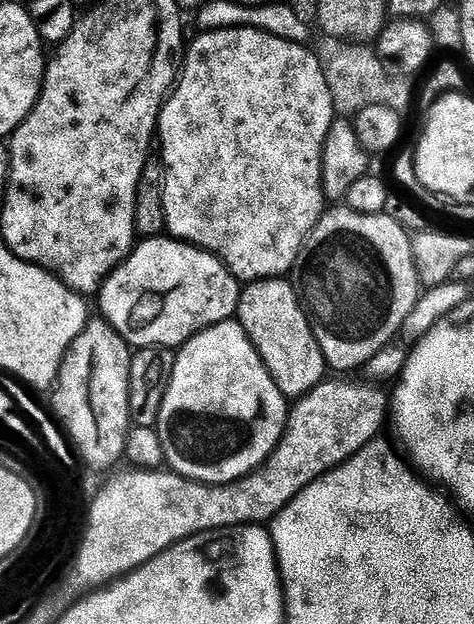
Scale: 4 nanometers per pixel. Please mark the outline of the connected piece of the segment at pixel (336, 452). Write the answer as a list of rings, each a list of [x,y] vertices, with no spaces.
[[[326,379],[300,398],[289,410],[280,443],[254,473],[226,485],[201,489],[201,525],[197,525],[197,532],[230,529],[236,525],[264,526],[272,522],[303,487],[351,459],[367,443],[378,440],[377,432],[384,421],[386,424],[391,401],[384,388],[360,384],[347,385]]]

